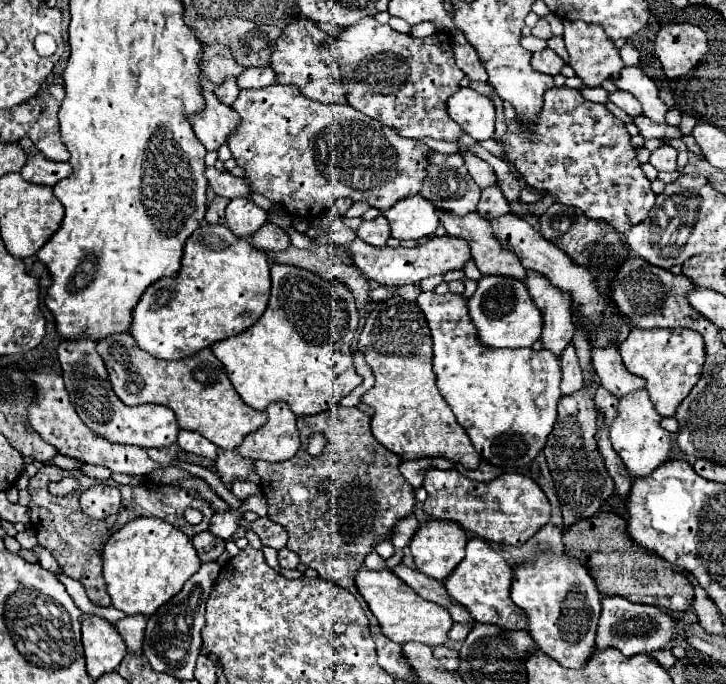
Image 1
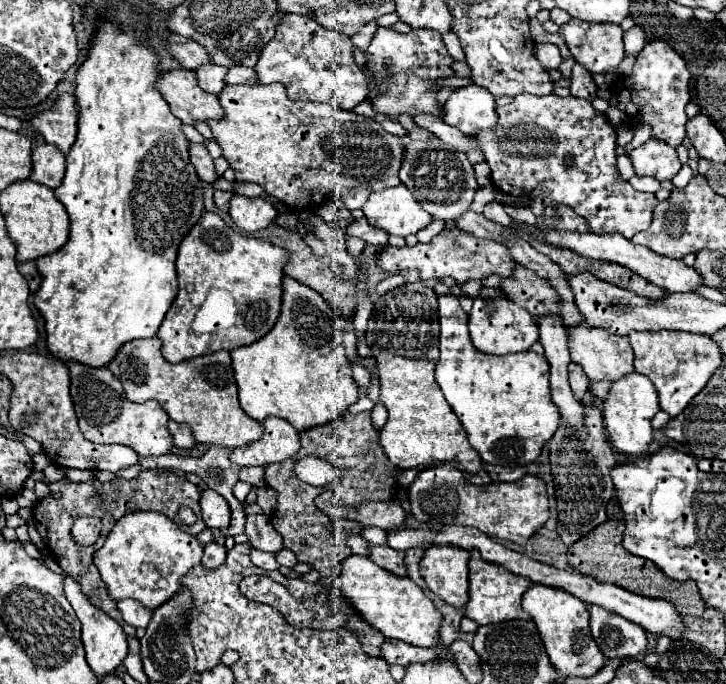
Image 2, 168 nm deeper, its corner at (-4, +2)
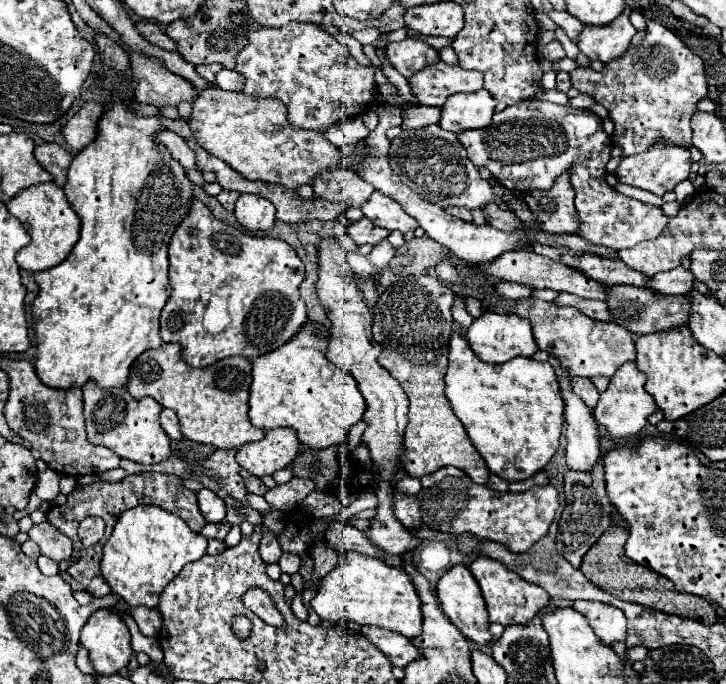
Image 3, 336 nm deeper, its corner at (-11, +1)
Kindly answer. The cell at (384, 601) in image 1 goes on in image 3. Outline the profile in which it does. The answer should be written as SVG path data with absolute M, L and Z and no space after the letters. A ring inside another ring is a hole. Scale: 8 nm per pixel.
M344 551L338 555L338 563L320 581L318 593L310 605L320 619L328 621L354 621L358 625L374 625L402 633L408 639L420 635L422 631L422 603L410 577L402 569L386 565L380 557L370 557L356 551Z

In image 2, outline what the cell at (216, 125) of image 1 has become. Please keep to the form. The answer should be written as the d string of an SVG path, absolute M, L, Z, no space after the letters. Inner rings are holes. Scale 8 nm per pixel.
M173 70L165 72L157 88L161 90L163 98L169 102L171 112L189 126L195 126L197 122L209 122L209 120L221 120L225 116L225 110L221 110L219 98L215 94L205 92L197 84L197 74L193 70Z

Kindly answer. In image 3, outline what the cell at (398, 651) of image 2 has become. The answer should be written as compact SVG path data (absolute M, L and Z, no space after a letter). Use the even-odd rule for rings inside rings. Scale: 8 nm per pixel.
M362 627L362 635L372 641L394 667L406 667L410 661L420 657L420 651L400 633L380 627Z

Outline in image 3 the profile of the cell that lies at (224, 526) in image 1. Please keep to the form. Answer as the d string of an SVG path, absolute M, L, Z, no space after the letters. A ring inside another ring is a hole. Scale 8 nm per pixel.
M200 489L196 493L196 497L198 497L198 507L200 507L200 511L208 523L222 523L224 521L226 507L218 495L212 495L212 491Z

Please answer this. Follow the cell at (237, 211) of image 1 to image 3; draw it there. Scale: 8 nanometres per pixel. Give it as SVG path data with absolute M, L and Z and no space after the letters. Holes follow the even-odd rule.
M240 195L236 201L236 209L234 215L238 219L238 223L248 229L248 231L266 231L272 227L274 223L274 205L260 197L260 195Z

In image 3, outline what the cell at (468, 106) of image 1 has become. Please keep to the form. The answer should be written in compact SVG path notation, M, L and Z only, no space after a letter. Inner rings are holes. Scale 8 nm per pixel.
M480 89L468 95L452 95L452 99L448 99L448 103L444 103L440 109L442 115L438 125L446 131L460 133L466 129L486 127L494 115L496 101L492 95L488 95L486 89Z

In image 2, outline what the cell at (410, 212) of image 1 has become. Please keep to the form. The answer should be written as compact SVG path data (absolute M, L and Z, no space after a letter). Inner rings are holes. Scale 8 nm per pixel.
M403 184L383 192L371 192L367 204L363 206L363 214L369 224L401 238L417 234L433 220L425 214L425 210L421 210L419 202Z

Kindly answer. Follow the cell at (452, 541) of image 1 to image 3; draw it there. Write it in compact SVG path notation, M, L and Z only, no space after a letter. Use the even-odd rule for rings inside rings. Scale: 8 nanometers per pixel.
M454 565L450 571L446 571L438 585L436 585L436 593L438 593L438 601L442 611L448 615L448 619L462 631L462 635L470 641L474 641L476 645L486 645L492 641L492 633L490 633L490 621L488 621L488 611L486 611L486 603L482 597L482 591L476 583L476 579L472 577L472 573L468 571L468 567L464 565Z

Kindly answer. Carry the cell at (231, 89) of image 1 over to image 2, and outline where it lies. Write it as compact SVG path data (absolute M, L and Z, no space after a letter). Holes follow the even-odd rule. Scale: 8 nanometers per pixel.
M201 66L201 68L197 68L199 86L205 86L207 92L213 92L217 96L225 88L225 74L227 72L229 70L223 66Z

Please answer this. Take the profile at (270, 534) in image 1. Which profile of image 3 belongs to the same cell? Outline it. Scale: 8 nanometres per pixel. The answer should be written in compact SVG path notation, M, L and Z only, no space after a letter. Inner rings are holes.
M270 531L260 541L260 555L262 555L264 563L278 563L280 555L282 555L282 547L280 547L278 539Z

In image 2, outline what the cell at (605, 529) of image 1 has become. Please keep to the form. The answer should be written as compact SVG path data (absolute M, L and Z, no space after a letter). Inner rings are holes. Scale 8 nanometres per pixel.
M619 520L603 522L601 526L593 528L585 538L581 538L573 546L569 546L567 560L569 560L571 568L575 568L579 574L593 576L599 582L617 584L633 594L641 594L641 596L649 596L649 598L663 598L663 600L675 604L675 608L683 616L687 616L687 614L701 616L705 610L705 602L703 602L695 582L677 582L673 578L665 578L665 574L661 574L661 570L657 570L657 566L653 566L653 562L649 562L641 556L629 554L623 548L623 522L619 522Z

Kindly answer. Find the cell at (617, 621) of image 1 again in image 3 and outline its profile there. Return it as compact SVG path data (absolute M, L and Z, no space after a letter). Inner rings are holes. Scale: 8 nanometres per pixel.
M574 601L572 607L588 619L602 643L610 645L614 641L626 639L626 617L620 609L598 601Z

